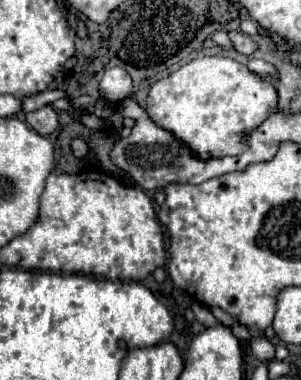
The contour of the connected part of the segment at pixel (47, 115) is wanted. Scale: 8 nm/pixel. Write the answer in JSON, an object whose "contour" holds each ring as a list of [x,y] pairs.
{"contour":[[[44,106],[38,112],[26,114],[26,122],[40,134],[40,136],[50,136],[58,132],[58,114],[52,110],[52,106]]]}

